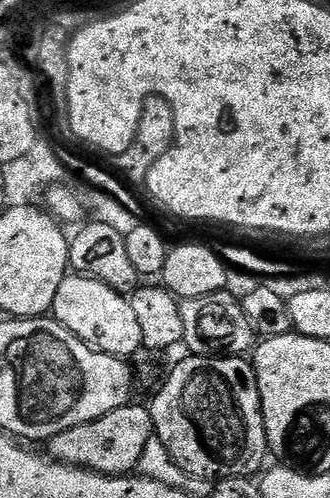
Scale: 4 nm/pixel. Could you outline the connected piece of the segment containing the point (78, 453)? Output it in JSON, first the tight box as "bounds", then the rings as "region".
{"bounds":[46,403,154,477],"region":[[[129,403],[110,411],[110,415],[102,415],[102,419],[94,419],[90,423],[78,423],[78,427],[70,427],[70,431],[62,431],[47,442],[46,449],[55,460],[65,461],[68,465],[80,465],[95,473],[105,473],[111,477],[123,477],[139,470],[142,451],[146,443],[154,436],[152,427],[152,410],[147,404]]]}

